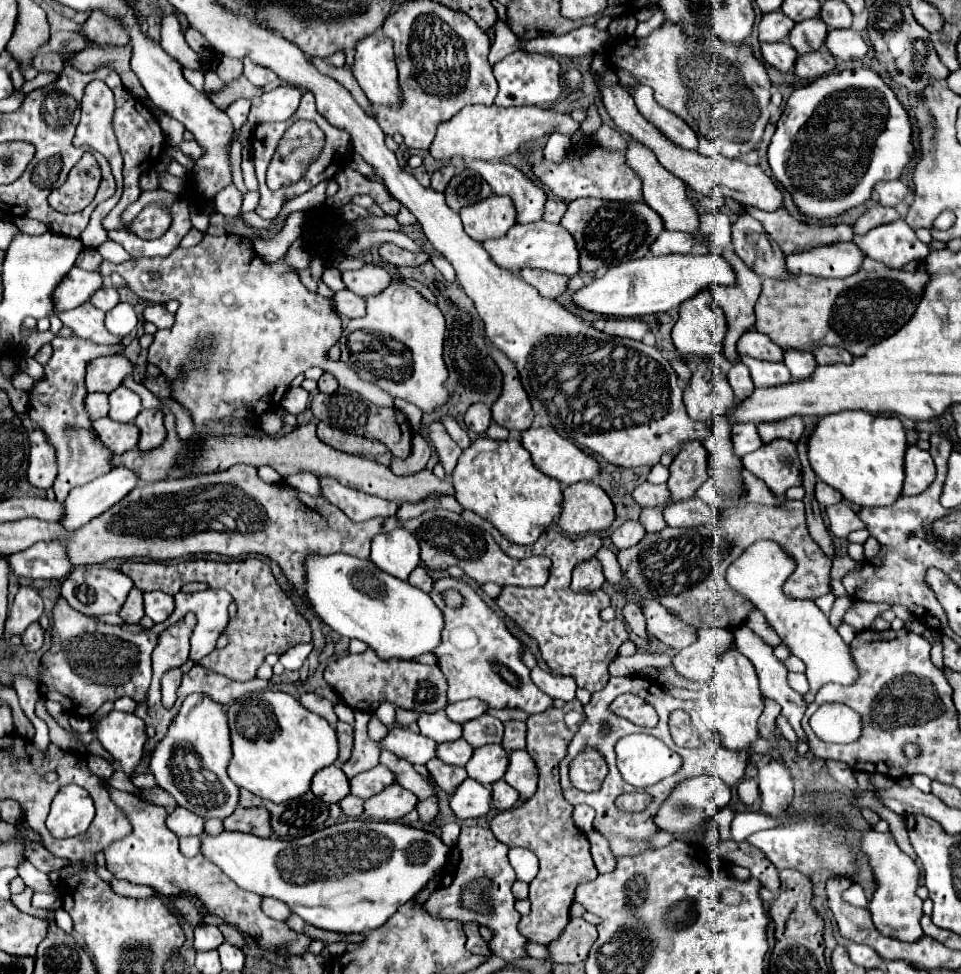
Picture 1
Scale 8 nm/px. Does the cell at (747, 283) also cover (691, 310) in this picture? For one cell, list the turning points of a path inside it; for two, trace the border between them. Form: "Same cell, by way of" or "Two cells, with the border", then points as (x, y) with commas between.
Two cells, with the border (710, 289), (715, 302), (718, 302), (724, 310), (727, 324), (729, 324), (729, 331), (725, 338), (724, 355)

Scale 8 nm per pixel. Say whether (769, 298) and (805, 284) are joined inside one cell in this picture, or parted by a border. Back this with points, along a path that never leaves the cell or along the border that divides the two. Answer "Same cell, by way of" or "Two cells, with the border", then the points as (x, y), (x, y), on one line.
Same cell, by way of (781, 301)

